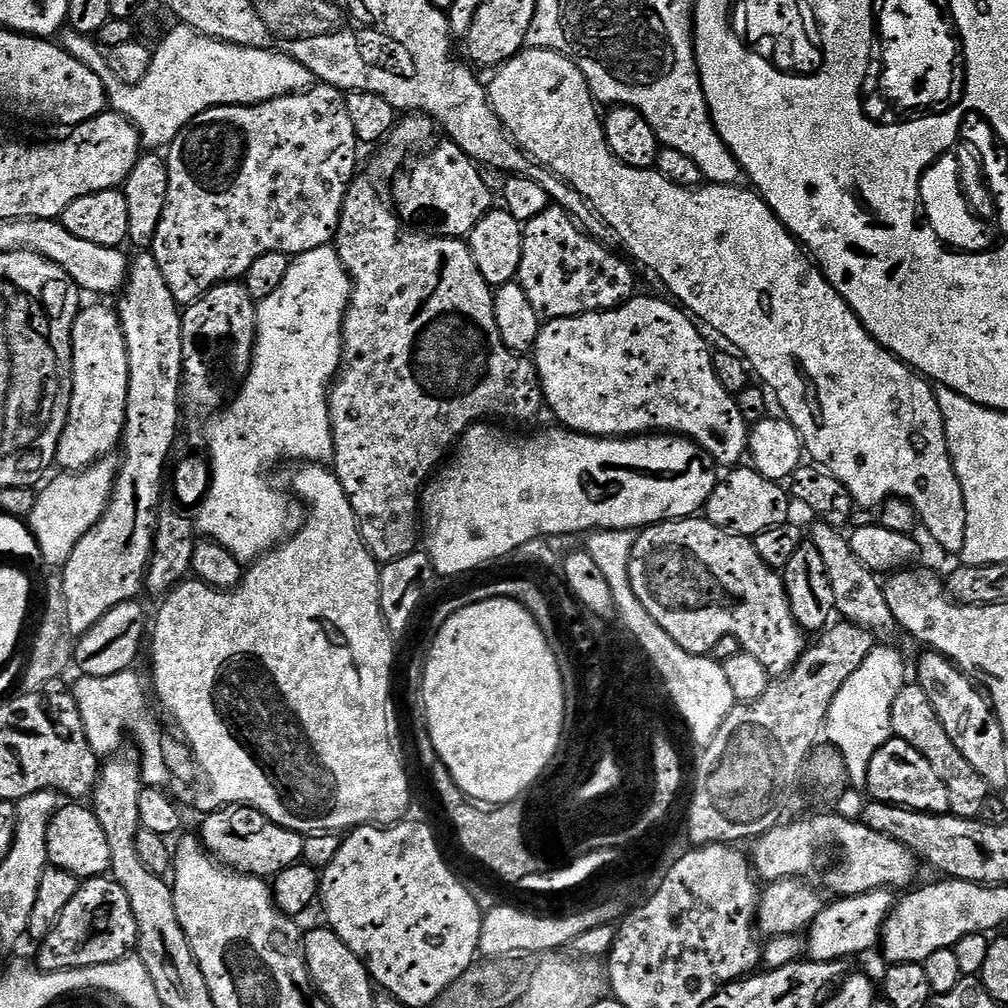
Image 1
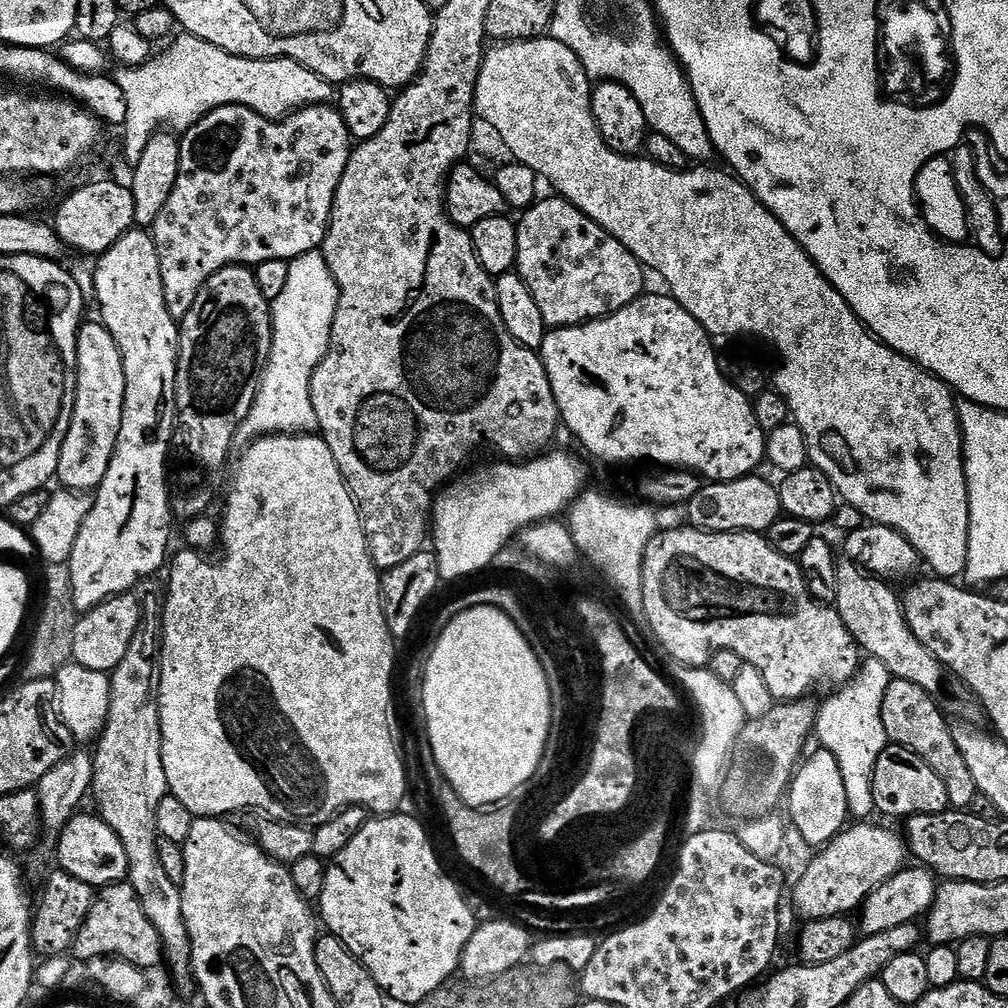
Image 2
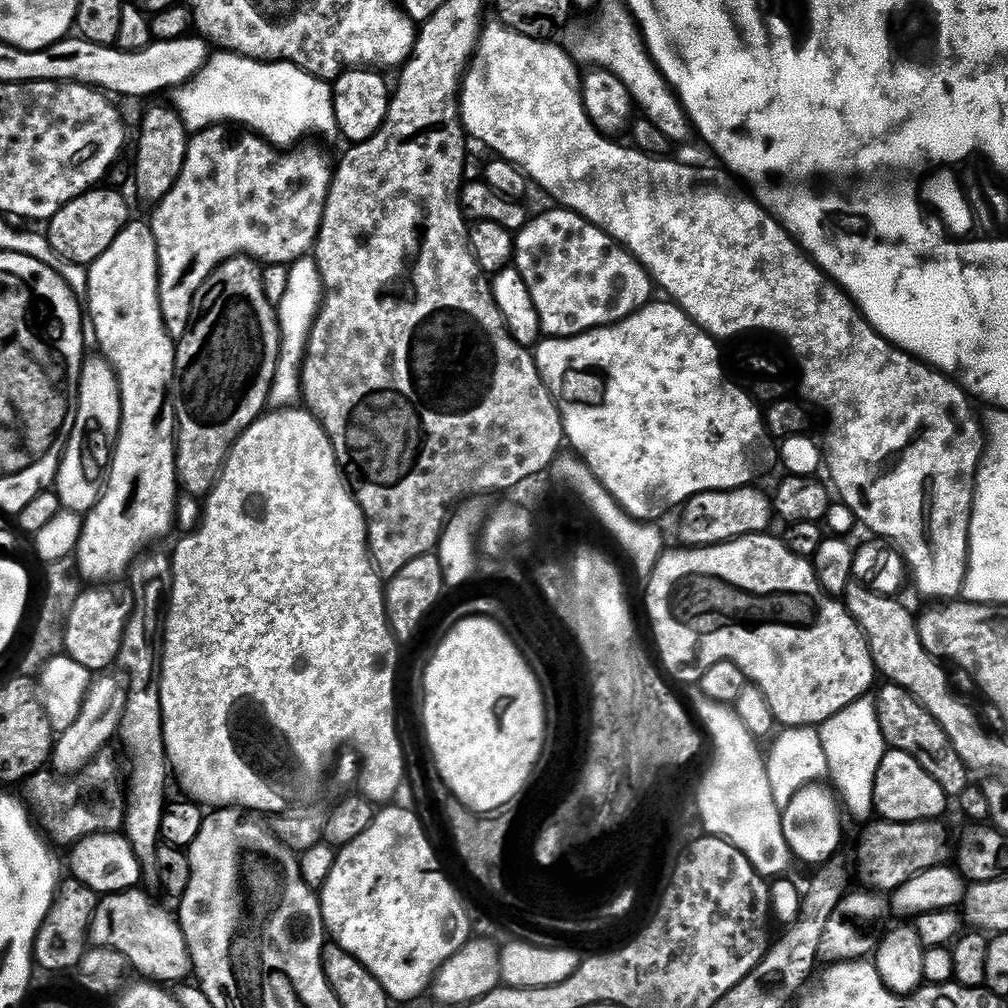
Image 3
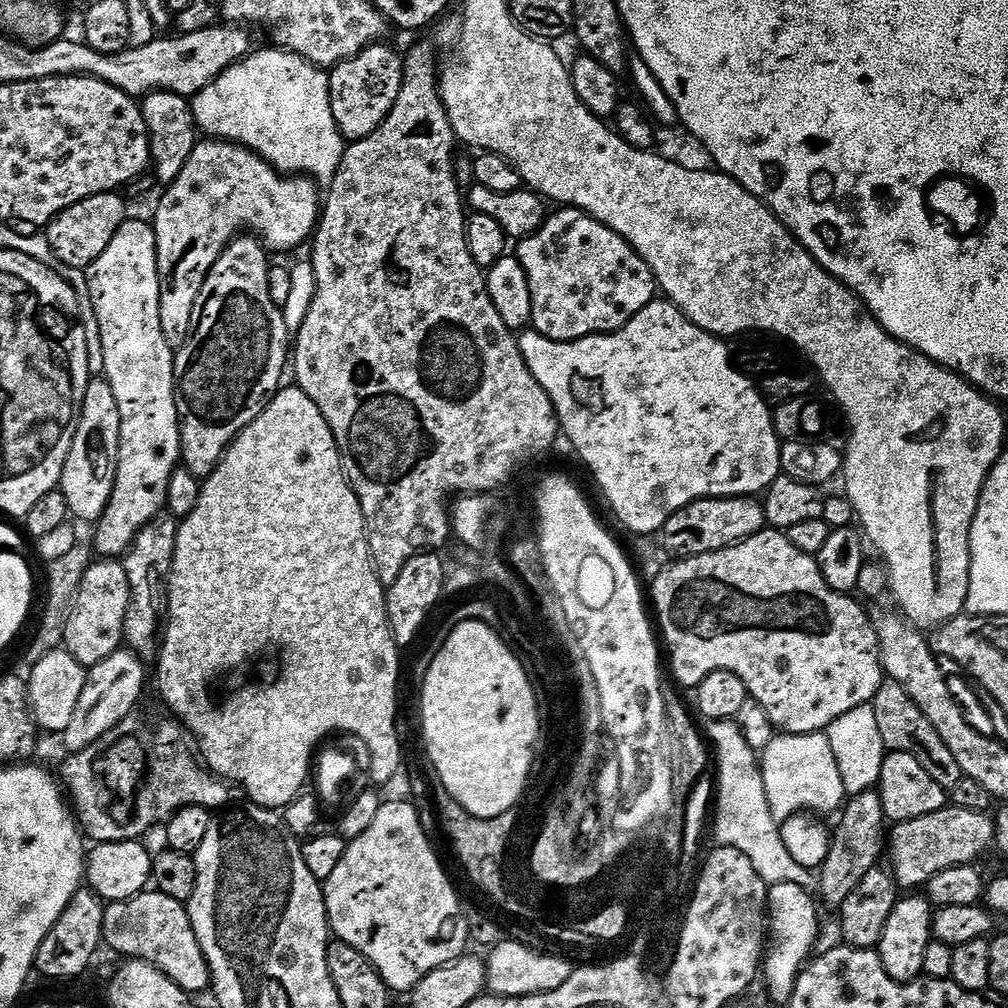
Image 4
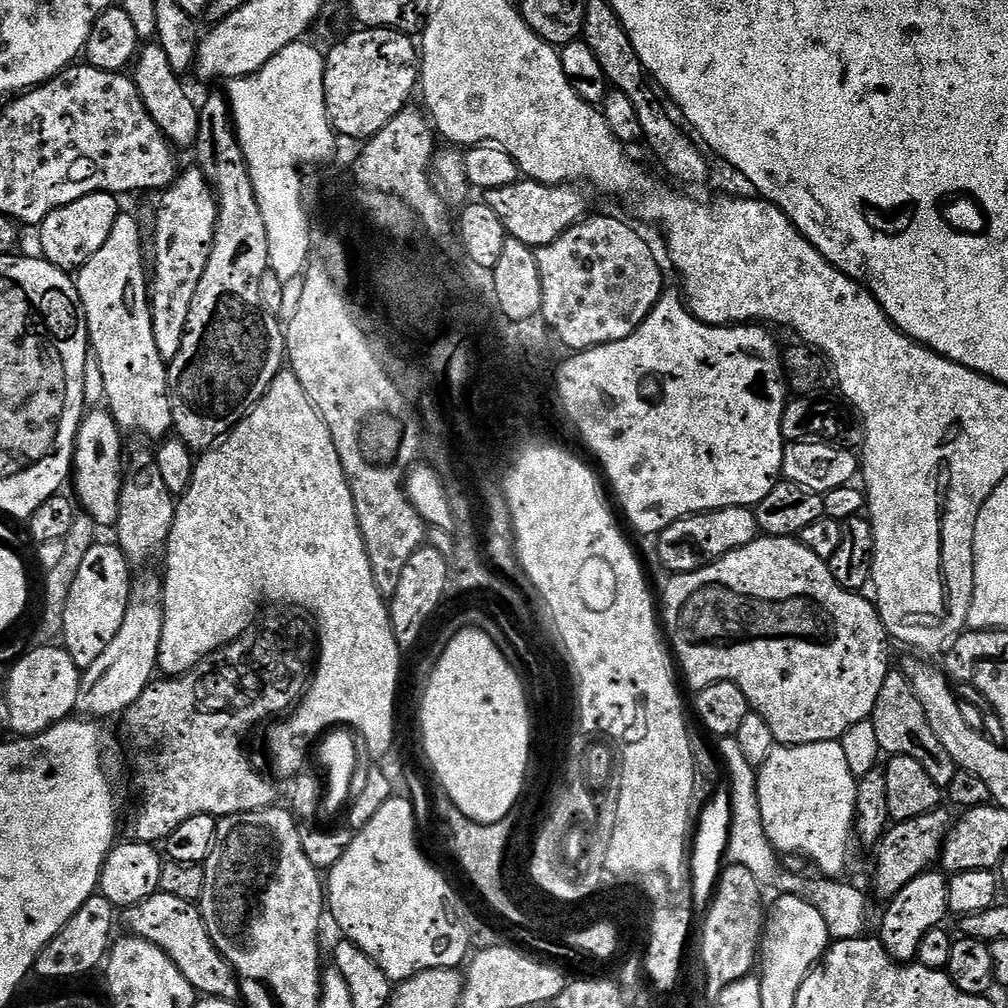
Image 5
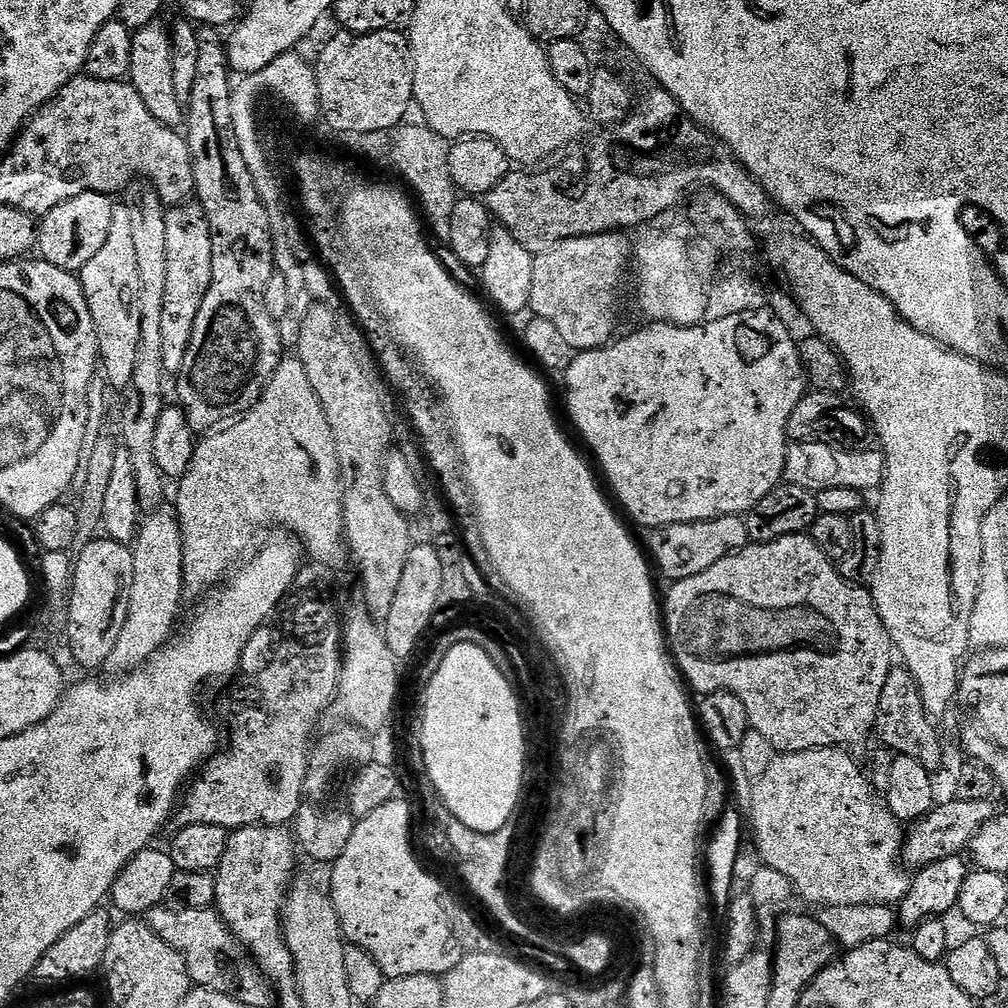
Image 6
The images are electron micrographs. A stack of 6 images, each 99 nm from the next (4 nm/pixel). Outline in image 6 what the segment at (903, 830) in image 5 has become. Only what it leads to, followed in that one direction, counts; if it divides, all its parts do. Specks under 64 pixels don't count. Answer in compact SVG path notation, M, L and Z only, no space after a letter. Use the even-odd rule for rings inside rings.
M949 798L948 801L937 803L931 812L927 812L921 820L915 821L907 829L904 846L900 850L903 867L908 870L919 870L930 866L930 862L942 862L942 858L961 855L967 849L968 843L998 815L992 800L982 802L966 802Z

